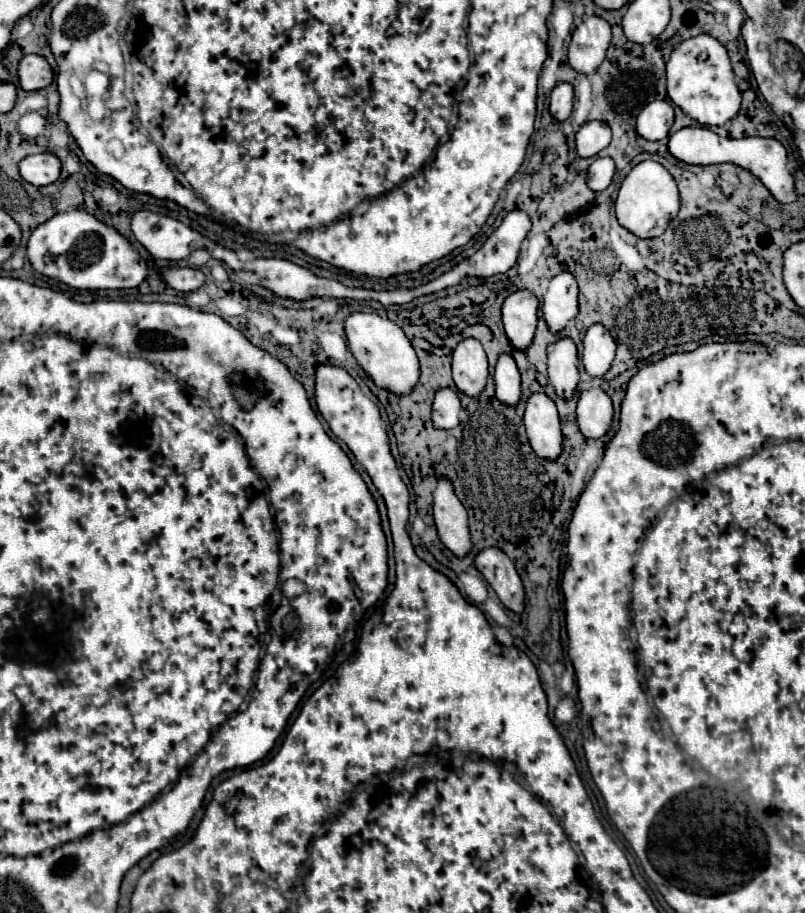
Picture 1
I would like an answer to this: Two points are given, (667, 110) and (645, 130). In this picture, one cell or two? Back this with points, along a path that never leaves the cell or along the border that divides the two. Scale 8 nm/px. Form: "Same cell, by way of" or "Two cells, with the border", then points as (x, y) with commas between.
Same cell, by way of (653, 116)

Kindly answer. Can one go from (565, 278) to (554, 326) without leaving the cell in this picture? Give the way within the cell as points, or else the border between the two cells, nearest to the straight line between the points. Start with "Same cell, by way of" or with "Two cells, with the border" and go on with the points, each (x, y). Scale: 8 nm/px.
Same cell, by way of (560, 298)

